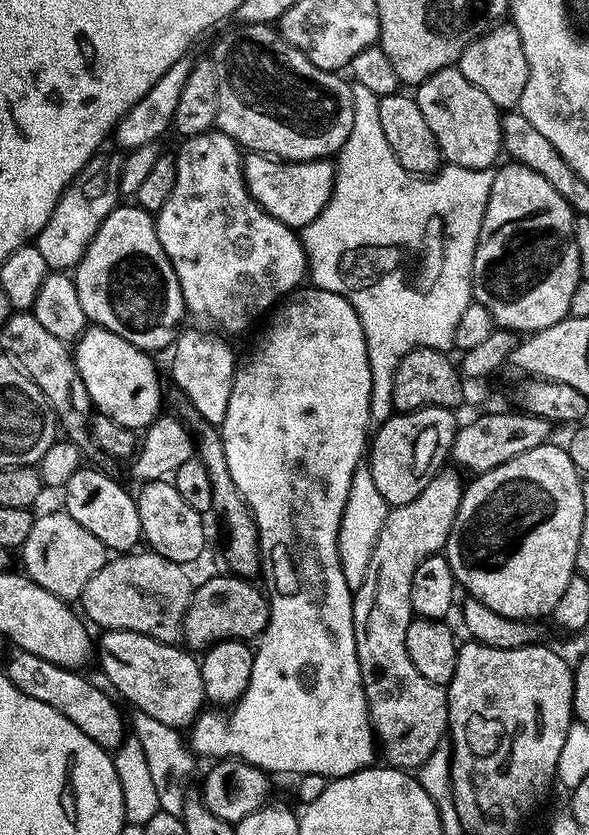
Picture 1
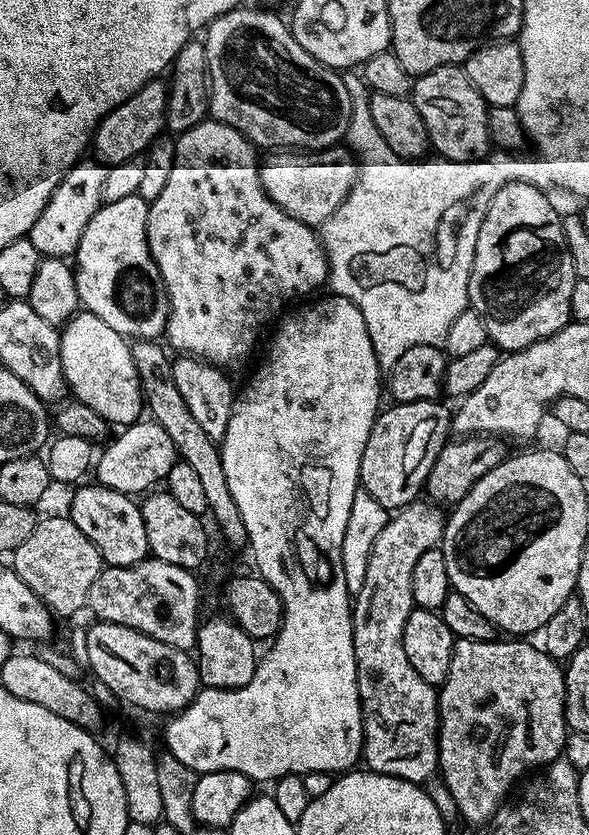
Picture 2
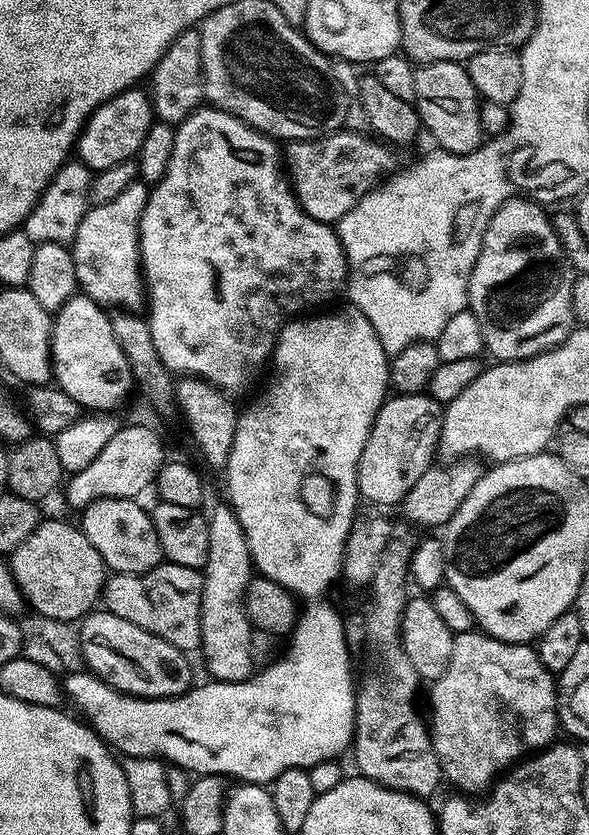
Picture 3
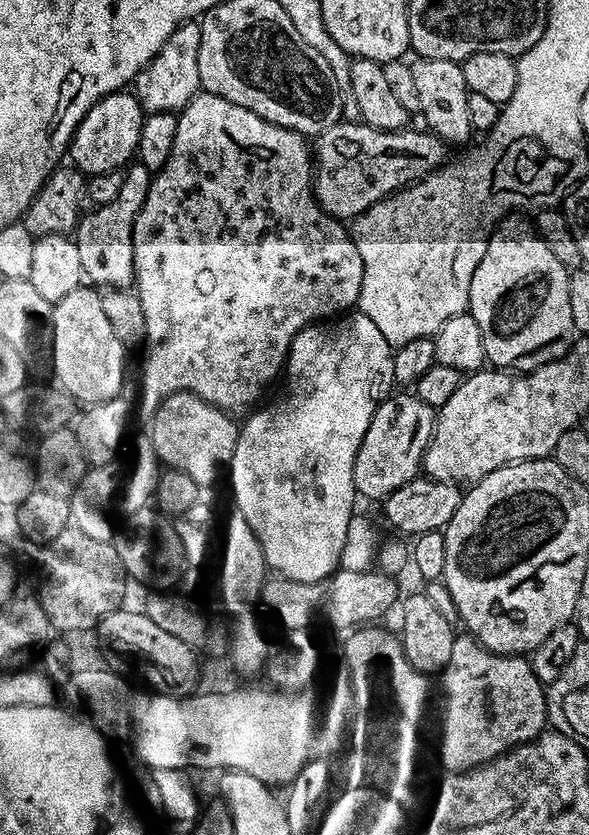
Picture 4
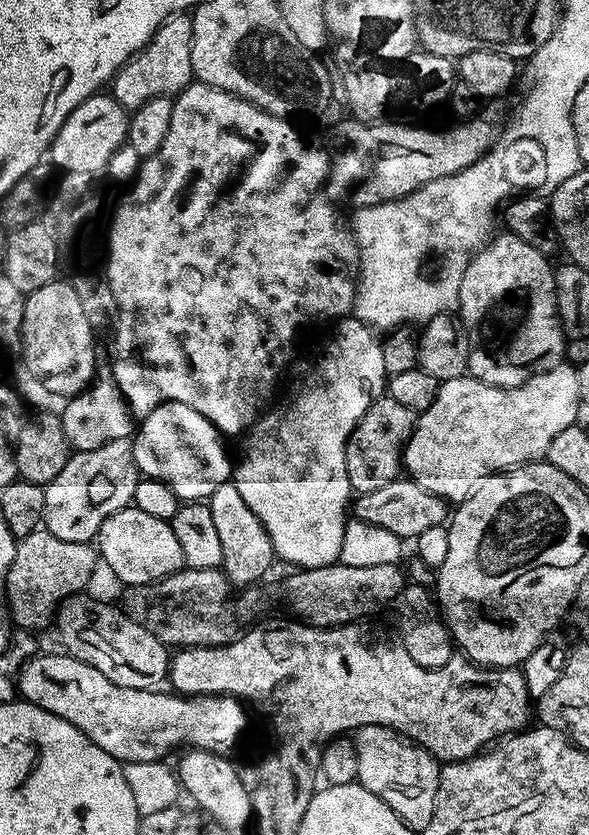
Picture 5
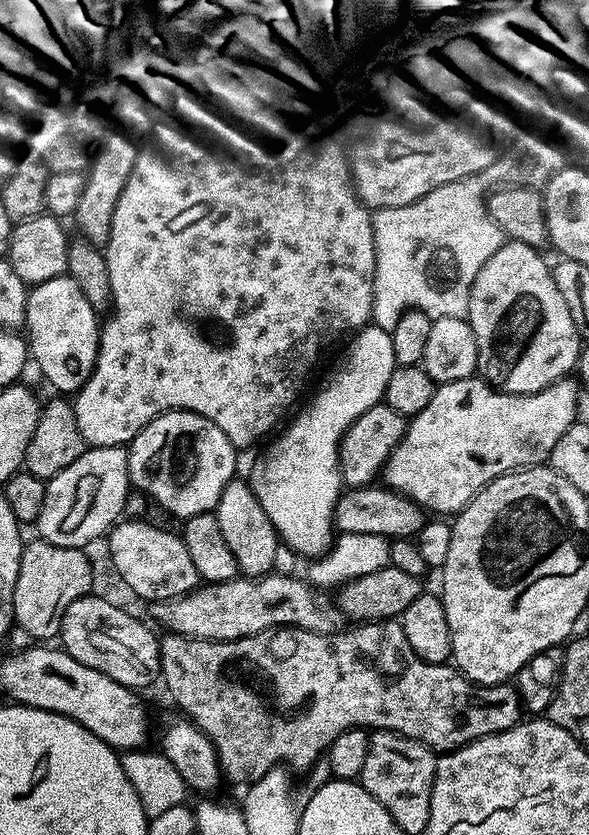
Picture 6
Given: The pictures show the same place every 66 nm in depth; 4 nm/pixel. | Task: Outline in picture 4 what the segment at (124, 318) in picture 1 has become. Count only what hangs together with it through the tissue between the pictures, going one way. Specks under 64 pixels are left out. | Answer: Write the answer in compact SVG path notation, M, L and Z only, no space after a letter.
M133 163L124 172L122 190L118 190L118 194L110 202L93 207L88 210L92 212L85 211L81 215L74 229L74 239L81 273L87 279L89 276L93 285L105 284L103 287L108 290L124 290L133 283L132 224L140 213L140 207L146 202L146 194L153 179L153 173L146 166Z

